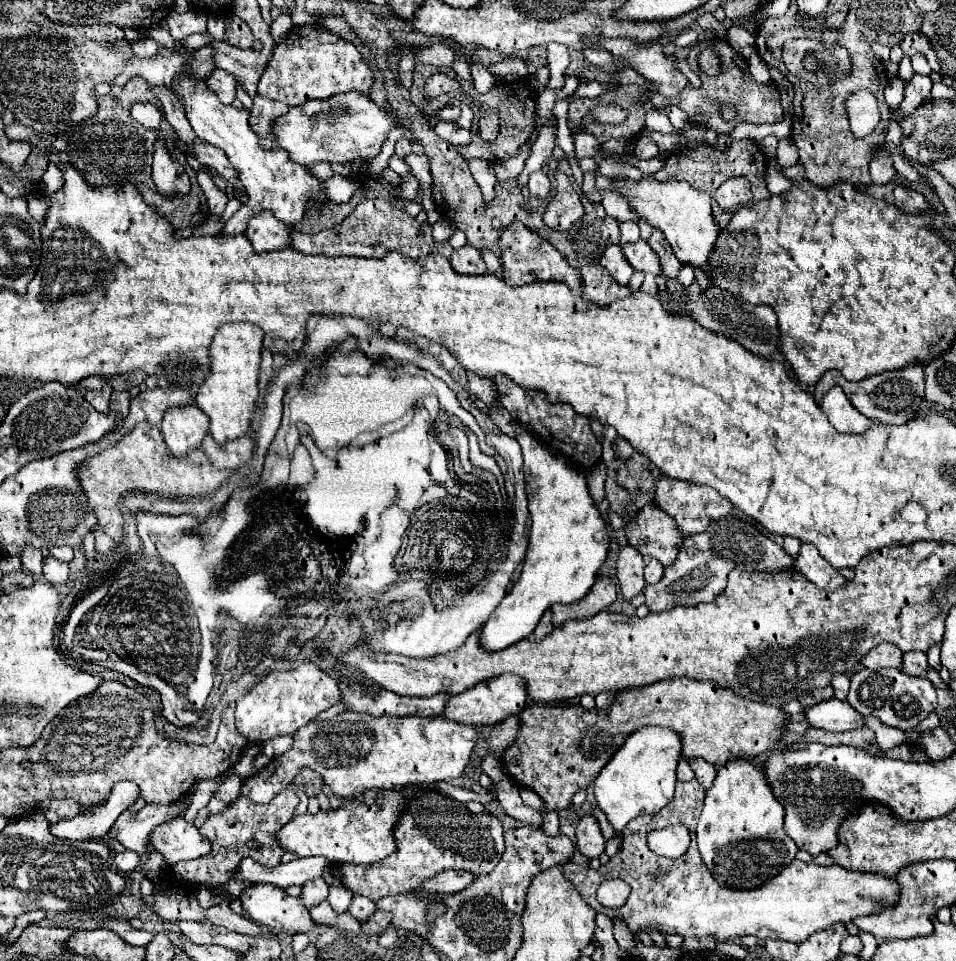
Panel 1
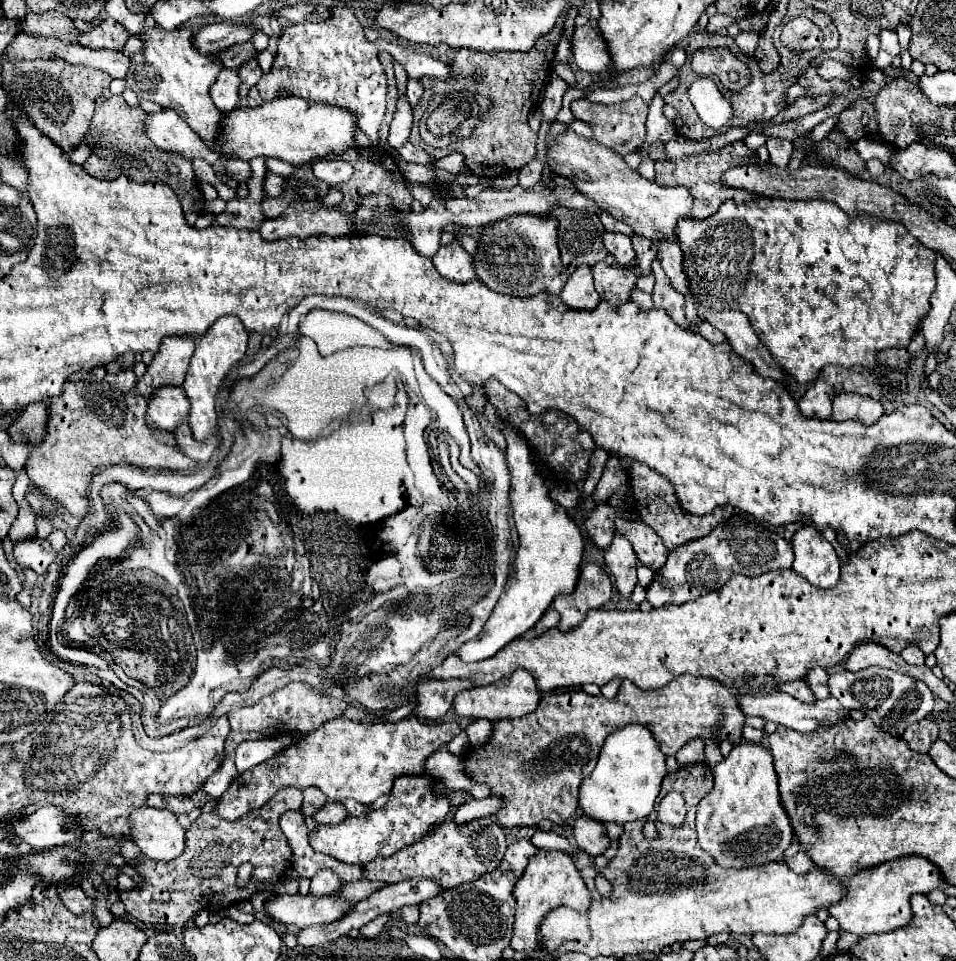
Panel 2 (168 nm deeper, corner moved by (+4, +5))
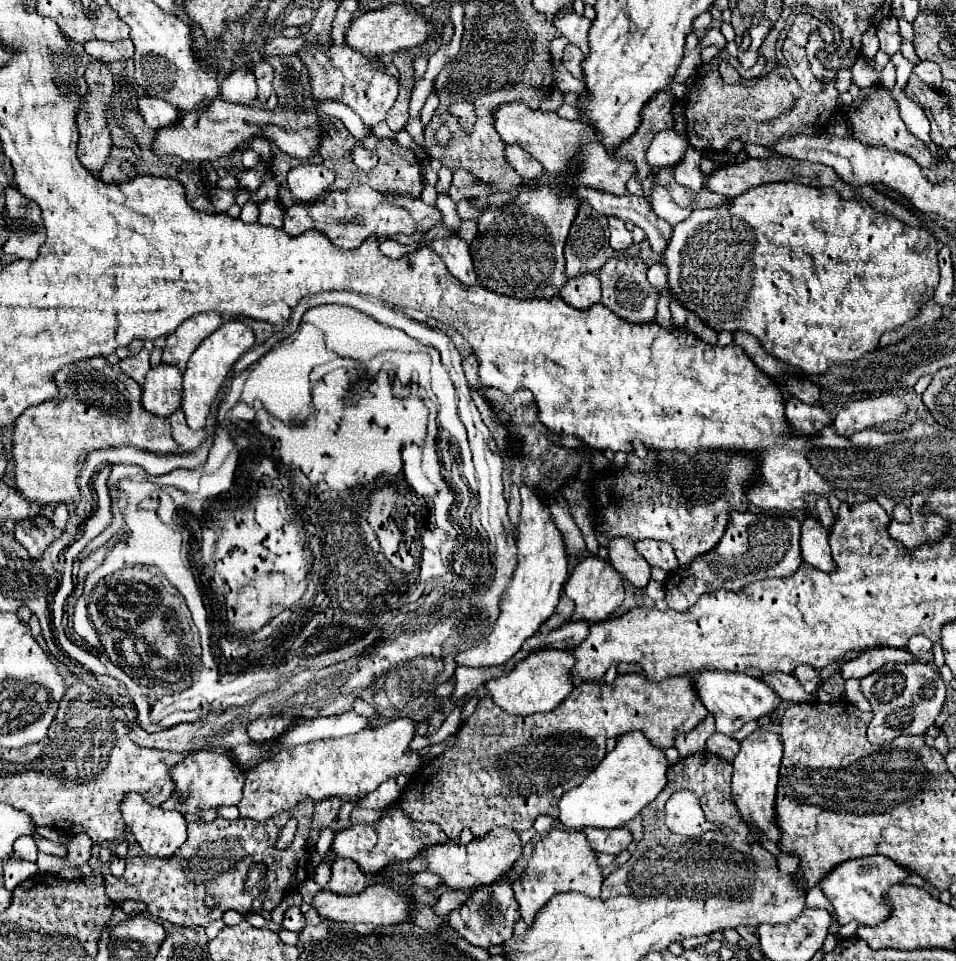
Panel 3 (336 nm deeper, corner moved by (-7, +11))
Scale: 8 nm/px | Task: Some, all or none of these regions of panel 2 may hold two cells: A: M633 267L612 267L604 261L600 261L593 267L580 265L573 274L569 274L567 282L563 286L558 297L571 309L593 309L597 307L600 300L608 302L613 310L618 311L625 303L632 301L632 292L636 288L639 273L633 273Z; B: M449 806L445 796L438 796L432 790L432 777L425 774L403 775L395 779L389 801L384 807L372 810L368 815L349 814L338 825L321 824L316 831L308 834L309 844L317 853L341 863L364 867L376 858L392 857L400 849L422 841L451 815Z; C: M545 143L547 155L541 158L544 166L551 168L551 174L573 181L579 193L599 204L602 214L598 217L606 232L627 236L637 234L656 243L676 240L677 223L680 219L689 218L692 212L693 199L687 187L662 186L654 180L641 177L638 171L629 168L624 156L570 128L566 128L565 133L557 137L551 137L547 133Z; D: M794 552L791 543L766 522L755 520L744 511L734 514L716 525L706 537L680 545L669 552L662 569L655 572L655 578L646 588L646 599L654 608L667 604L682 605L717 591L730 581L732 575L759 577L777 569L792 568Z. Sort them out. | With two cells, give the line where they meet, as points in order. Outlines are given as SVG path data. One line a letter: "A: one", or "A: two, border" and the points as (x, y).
A: two, border (591, 267), (593, 285), (600, 299)
B: one
C: two, border (602, 211), (604, 210), (615, 218), (626, 222), (634, 233)
D: one

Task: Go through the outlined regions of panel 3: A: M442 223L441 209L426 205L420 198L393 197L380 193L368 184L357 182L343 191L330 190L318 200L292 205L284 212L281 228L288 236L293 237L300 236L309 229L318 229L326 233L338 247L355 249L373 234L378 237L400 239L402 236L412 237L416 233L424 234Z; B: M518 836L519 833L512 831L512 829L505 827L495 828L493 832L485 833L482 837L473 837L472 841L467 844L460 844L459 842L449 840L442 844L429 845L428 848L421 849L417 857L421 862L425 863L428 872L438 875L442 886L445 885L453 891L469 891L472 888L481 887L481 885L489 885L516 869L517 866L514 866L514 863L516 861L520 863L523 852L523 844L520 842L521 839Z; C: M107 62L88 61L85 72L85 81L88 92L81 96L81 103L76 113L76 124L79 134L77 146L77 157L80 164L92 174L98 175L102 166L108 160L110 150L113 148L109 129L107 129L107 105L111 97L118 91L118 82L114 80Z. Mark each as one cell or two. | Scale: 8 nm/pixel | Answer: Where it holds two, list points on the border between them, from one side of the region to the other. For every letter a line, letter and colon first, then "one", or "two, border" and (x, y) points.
A: one
B: one
C: one

